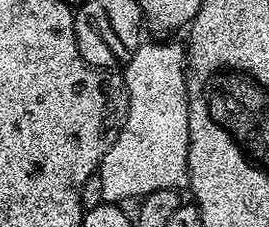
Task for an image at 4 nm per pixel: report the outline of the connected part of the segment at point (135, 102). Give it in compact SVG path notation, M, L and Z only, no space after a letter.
M147 42L140 43L133 58L125 61L121 75L127 87L127 117L117 142L103 155L97 169L100 197L106 203L122 205L123 200L135 202L153 190L183 190L190 185L186 62L182 43Z

